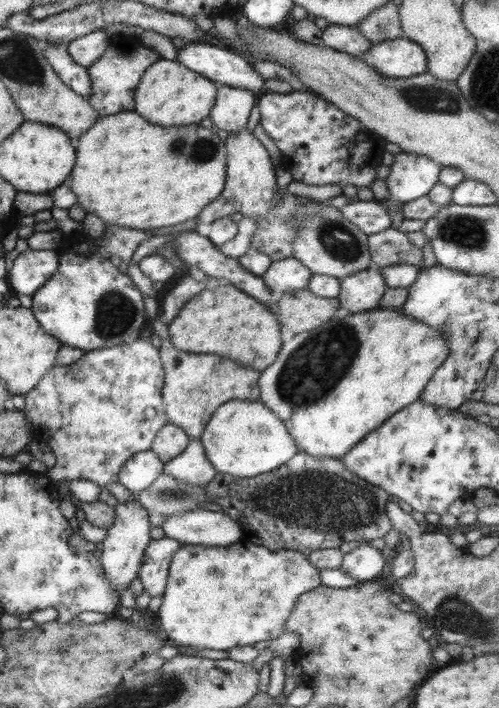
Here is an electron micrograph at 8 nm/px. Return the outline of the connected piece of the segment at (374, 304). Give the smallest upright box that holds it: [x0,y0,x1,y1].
[337,266,389,314]

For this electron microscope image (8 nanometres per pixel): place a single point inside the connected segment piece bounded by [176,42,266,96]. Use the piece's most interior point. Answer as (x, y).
(222, 65)

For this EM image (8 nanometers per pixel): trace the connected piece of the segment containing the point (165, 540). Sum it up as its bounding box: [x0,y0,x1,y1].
[139,537,181,598]

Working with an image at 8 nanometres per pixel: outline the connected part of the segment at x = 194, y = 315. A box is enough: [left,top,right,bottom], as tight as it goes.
[169,284,282,370]

